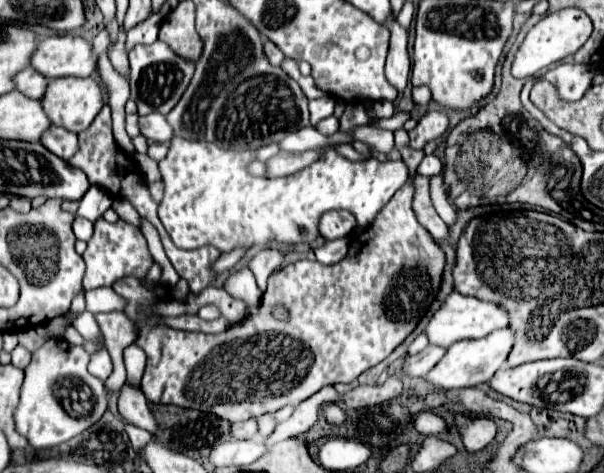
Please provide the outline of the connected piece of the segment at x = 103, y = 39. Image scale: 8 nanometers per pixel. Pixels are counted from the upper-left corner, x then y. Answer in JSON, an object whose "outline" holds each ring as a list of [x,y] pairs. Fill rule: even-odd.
{"outline":[[[103,29],[95,39],[93,39],[93,53],[99,55],[99,53],[105,53],[109,47],[109,33]]]}

